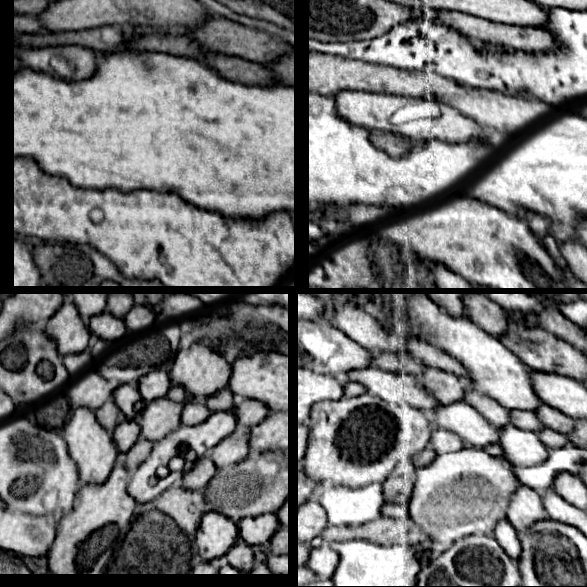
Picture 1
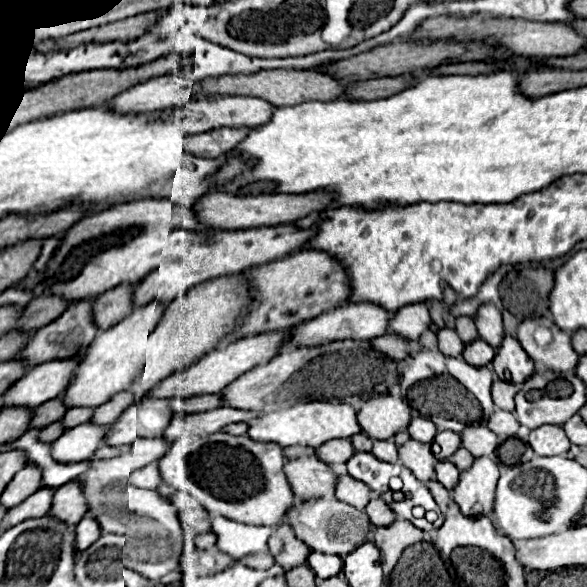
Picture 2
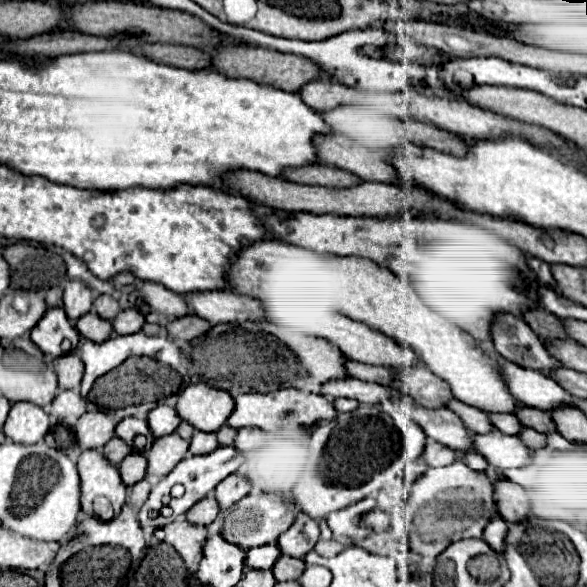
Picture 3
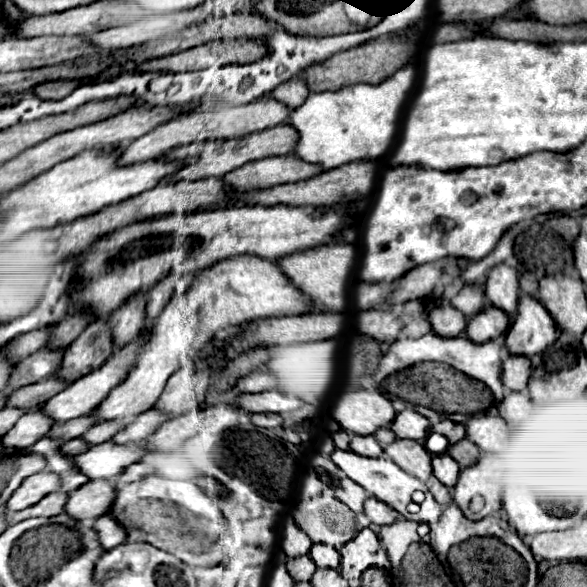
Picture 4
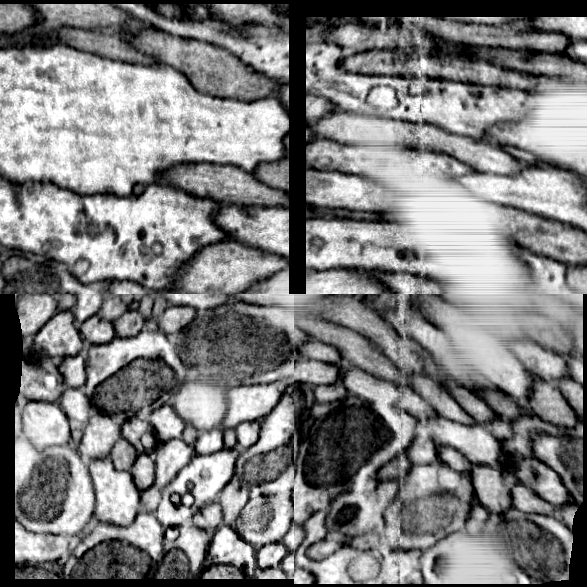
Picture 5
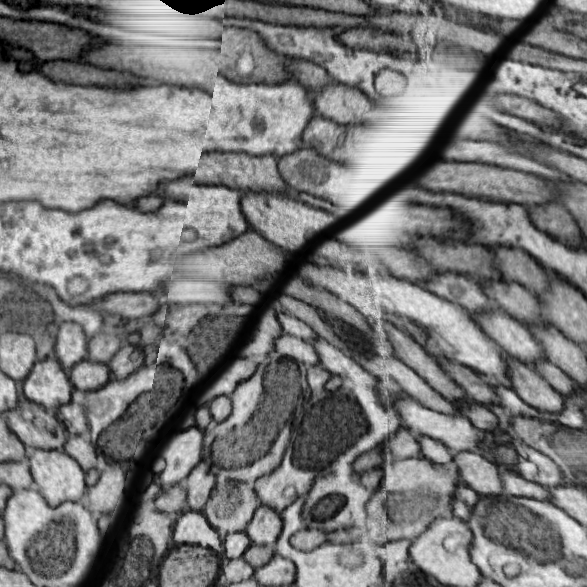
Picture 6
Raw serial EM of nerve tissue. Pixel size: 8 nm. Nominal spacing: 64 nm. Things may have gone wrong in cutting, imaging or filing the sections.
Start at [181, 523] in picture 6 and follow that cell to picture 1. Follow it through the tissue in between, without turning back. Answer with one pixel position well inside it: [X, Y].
[216, 533]

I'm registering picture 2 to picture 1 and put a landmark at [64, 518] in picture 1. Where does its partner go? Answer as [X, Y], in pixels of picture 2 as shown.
[501, 541]

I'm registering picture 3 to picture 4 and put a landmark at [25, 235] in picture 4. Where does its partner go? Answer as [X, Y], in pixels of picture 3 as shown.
[572, 231]

